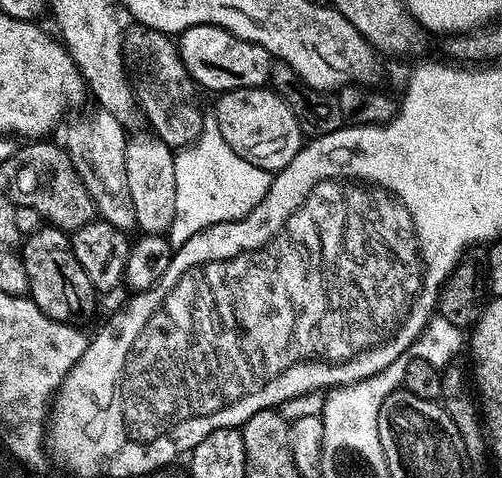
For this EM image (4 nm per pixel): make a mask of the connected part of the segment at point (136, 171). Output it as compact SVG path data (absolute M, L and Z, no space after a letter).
M143 130L126 139L124 160L127 188L135 205L136 227L146 234L166 233L175 218L175 166L172 147L164 144L156 134Z

